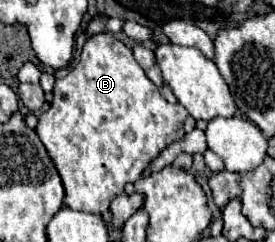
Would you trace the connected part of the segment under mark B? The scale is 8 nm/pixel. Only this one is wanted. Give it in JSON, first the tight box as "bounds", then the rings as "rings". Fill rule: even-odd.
{"bounds":[36,33,186,213],"rings":[[[108,33],[92,35],[80,55],[80,63],[62,79],[56,79],[54,99],[50,109],[40,115],[36,133],[44,147],[48,149],[66,189],[64,207],[88,211],[88,213],[108,213],[110,201],[122,193],[124,185],[136,181],[144,167],[154,161],[162,149],[172,141],[184,137],[186,109],[182,105],[168,103],[158,87],[146,77],[142,67],[134,61],[132,51]]]}

